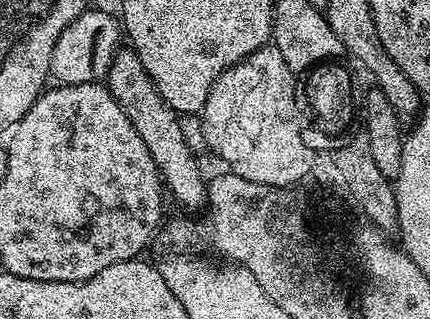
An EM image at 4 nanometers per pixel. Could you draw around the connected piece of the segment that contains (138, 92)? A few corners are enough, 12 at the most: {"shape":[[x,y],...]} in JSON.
{"shape":[[133,48],[104,84],[132,122],[165,191],[201,209],[208,180],[179,113]]}

